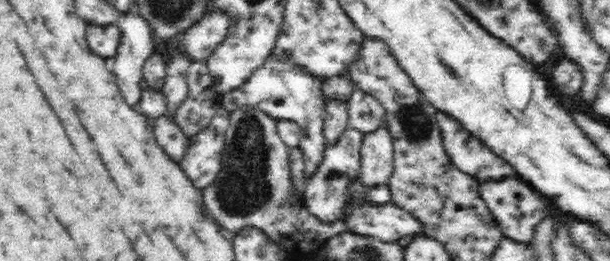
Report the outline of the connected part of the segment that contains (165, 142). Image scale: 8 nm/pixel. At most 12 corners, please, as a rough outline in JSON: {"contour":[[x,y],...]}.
{"contour":[[171,115],[153,118],[159,146],[181,162],[188,136]]}

